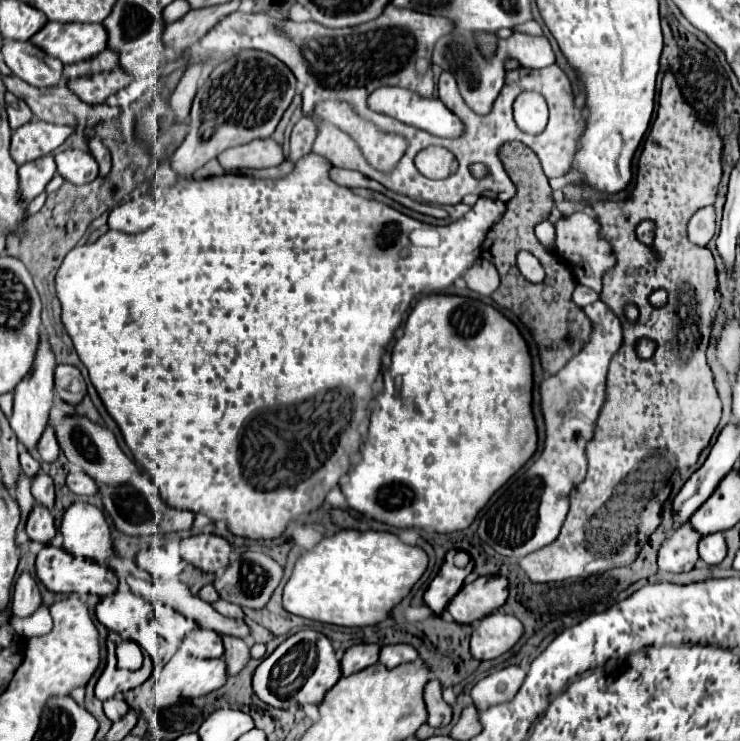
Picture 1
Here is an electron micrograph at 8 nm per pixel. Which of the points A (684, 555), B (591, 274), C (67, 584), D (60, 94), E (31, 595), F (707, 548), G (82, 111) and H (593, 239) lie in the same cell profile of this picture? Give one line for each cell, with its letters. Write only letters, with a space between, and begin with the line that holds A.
A
B H
C
D G
E
F

